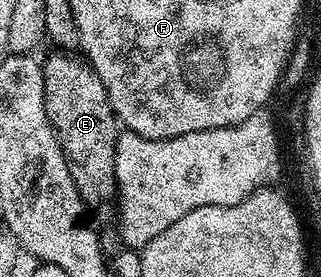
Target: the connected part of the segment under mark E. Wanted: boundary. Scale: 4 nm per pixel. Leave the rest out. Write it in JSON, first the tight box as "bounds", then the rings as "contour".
{"bounds":[42,52,120,207],"contour":[[[50,52],[42,62],[44,76],[44,108],[48,120],[58,137],[60,148],[66,157],[68,172],[72,172],[72,180],[80,192],[82,201],[87,207],[102,206],[110,197],[115,197],[116,183],[114,176],[114,152],[120,133],[120,123],[114,117],[114,109],[108,100],[108,92],[96,76],[96,72],[81,57],[70,52]]]}

